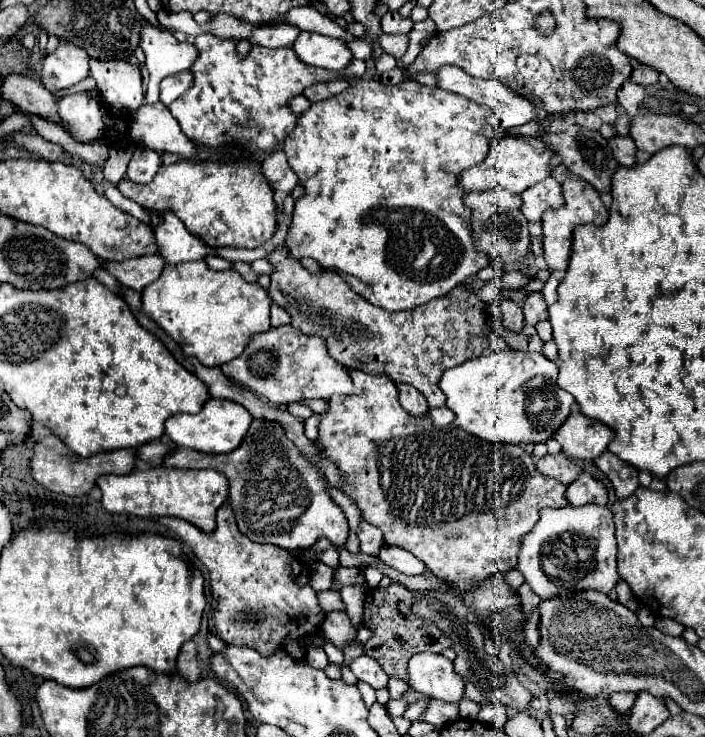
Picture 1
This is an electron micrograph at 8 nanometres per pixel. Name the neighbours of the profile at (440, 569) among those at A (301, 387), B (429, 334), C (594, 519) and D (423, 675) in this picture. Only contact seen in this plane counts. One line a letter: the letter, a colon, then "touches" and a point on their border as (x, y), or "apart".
A: touches (353, 384)
B: touches (374, 374)
C: touches (533, 528)
D: apart

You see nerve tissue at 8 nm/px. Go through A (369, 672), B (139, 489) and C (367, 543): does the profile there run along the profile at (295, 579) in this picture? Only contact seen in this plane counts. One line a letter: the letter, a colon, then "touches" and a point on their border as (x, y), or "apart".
A: apart
B: touches (193, 524)
C: apart

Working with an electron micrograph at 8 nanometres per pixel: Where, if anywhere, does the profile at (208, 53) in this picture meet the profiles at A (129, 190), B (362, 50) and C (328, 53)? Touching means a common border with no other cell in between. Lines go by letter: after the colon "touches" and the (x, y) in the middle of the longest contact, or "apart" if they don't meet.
A: touches (252, 155)
B: touches (359, 58)
C: touches (318, 67)

